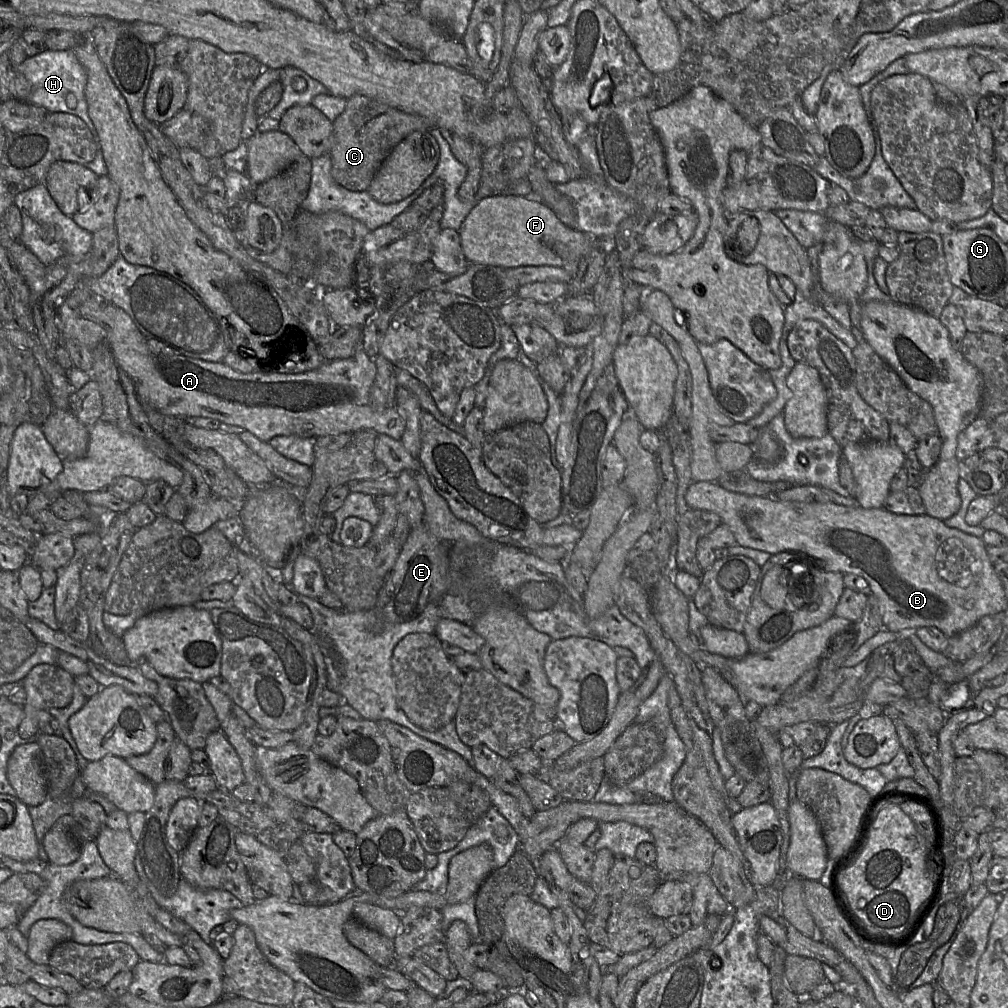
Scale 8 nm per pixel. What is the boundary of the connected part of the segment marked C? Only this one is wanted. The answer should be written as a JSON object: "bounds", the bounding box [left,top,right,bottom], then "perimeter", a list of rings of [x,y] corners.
{"bounds":[329,94,433,191],"perimeter":[[[355,94],[347,99],[346,109],[333,121],[332,145],[329,157],[333,179],[351,191],[367,191],[377,171],[393,148],[414,131],[433,128],[428,118],[409,114]]]}

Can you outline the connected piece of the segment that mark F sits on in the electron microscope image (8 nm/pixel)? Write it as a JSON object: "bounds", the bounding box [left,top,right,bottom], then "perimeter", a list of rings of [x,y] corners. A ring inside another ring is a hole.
{"bounds":[460,194,615,269],"perimeter":[[[512,194],[480,198],[463,221],[460,229],[463,252],[470,264],[486,264],[512,269],[523,266],[555,266],[573,269],[594,247],[603,245],[608,254],[615,250],[613,238],[599,238],[564,225],[544,203]]]}

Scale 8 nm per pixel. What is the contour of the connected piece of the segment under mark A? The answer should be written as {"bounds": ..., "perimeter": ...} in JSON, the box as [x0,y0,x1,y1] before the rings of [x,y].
{"bounds":[56,293,405,442],"perimeter":[[[94,293],[77,308],[70,308],[67,305],[57,306],[56,324],[63,339],[77,340],[90,349],[106,341],[117,365],[134,382],[137,396],[145,412],[146,409],[153,409],[163,415],[181,418],[195,416],[214,418],[222,423],[242,427],[267,442],[280,435],[319,437],[366,429],[400,440],[405,430],[405,421],[396,406],[381,411],[376,411],[370,406],[370,391],[375,383],[376,365],[374,358],[368,357],[363,350],[362,343],[359,343],[350,358],[325,360],[317,369],[311,371],[243,373],[224,362],[207,361],[181,353],[167,355],[151,351],[147,337],[139,330],[131,316],[122,308]]]}

